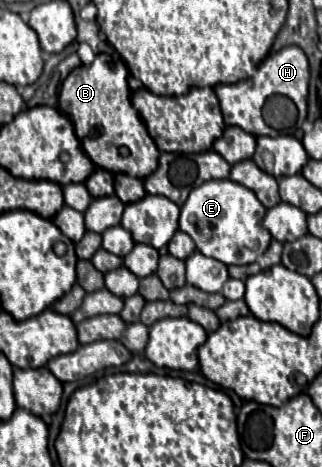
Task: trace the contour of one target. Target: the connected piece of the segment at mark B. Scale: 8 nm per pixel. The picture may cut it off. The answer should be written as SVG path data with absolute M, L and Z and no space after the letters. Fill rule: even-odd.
M98 54L90 66L80 66L70 72L70 76L62 82L58 110L66 114L76 124L76 134L82 142L84 152L92 158L92 162L108 172L122 172L136 178L146 178L156 170L158 164L158 148L152 144L142 120L136 116L136 110L130 102L128 90L128 68L118 56ZM118 146L126 146L130 156L118 156Z

